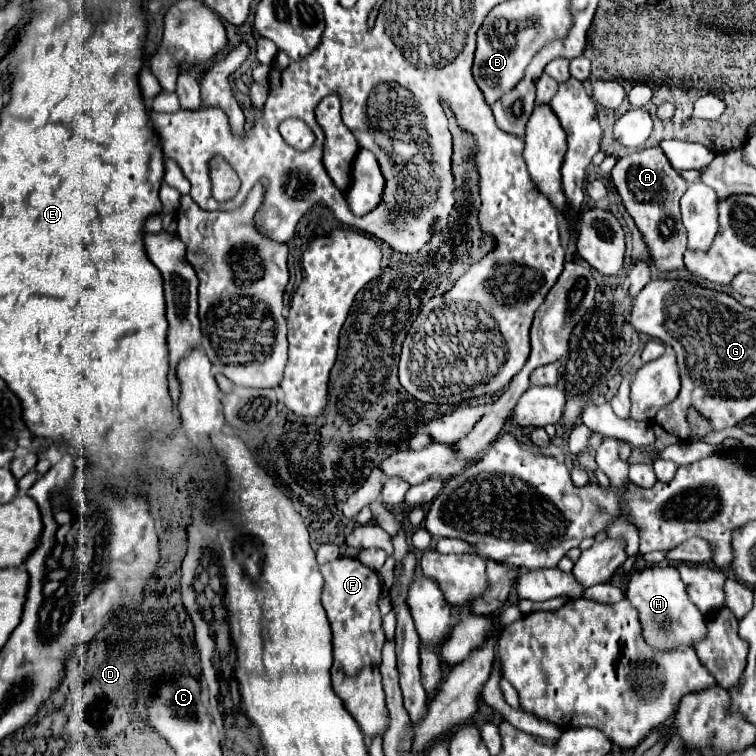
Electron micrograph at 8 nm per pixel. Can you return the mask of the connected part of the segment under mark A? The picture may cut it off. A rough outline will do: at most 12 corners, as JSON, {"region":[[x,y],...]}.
{"region":[[660,147],[618,159],[610,179],[652,265],[680,269],[686,181]]}

